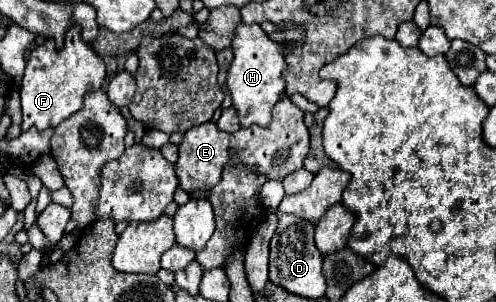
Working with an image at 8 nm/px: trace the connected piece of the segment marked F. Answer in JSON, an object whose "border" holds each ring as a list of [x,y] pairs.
{"border":[[[70,28],[64,38],[64,48],[58,52],[54,40],[46,40],[42,46],[34,48],[26,72],[20,84],[22,98],[22,130],[36,126],[38,130],[56,128],[60,122],[68,120],[78,108],[84,106],[84,96],[88,90],[98,90],[106,78],[106,68],[100,56],[80,38],[80,28]]]}

